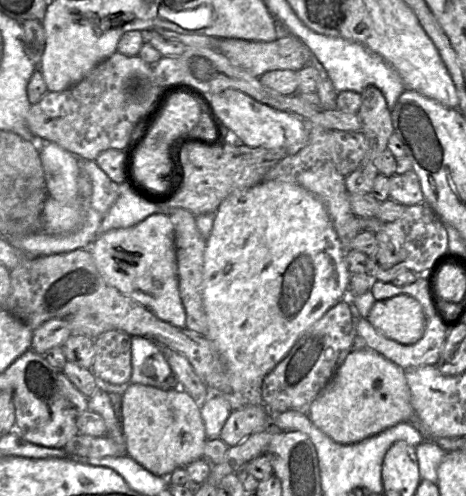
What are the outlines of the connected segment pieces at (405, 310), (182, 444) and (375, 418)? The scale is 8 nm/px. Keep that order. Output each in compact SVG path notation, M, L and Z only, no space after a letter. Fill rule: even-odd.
M405 294L375 300L366 319L377 332L403 345L418 342L425 330L422 306Z
M131 383L121 397L126 454L133 460L154 475L166 477L177 468L203 459L208 438L200 406L186 392Z
M366 347L354 348L331 380L314 398L308 408L308 417L325 435L340 444L358 443L400 422L410 422L414 415L410 391L404 369Z

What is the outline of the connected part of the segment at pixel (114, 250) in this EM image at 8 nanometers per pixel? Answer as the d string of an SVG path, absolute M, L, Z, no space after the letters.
M160 208L159 212L134 226L99 234L89 249L107 284L149 309L160 320L178 328L185 327L186 313L178 287L174 226L168 208Z

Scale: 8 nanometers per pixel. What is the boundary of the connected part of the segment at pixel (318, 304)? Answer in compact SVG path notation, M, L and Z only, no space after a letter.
M261 181L225 198L215 212L212 231L206 240L202 283L202 300L208 329L205 337L217 350L228 376L231 392L259 392L264 377L289 353L300 335L319 320L338 301L348 295L351 274L344 259L345 249L333 227L324 205L303 187L278 181Z

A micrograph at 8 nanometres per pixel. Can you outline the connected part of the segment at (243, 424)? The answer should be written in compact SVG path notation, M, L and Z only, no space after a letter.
M264 404L247 405L231 412L222 427L219 439L228 446L234 446L269 425L269 411Z

